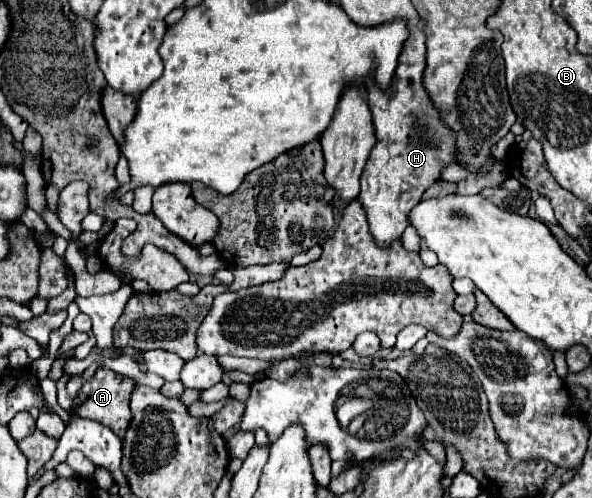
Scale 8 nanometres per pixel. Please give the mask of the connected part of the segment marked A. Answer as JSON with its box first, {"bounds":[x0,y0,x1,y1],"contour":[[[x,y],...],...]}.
{"bounds":[73,368,135,438],"contour":[[[109,368],[101,370],[101,374],[93,374],[77,392],[77,398],[73,400],[73,414],[79,418],[89,418],[95,422],[105,424],[107,428],[111,428],[119,438],[125,436],[127,426],[131,422],[131,410],[129,410],[129,398],[133,394],[135,388],[135,378],[117,374]]]}

